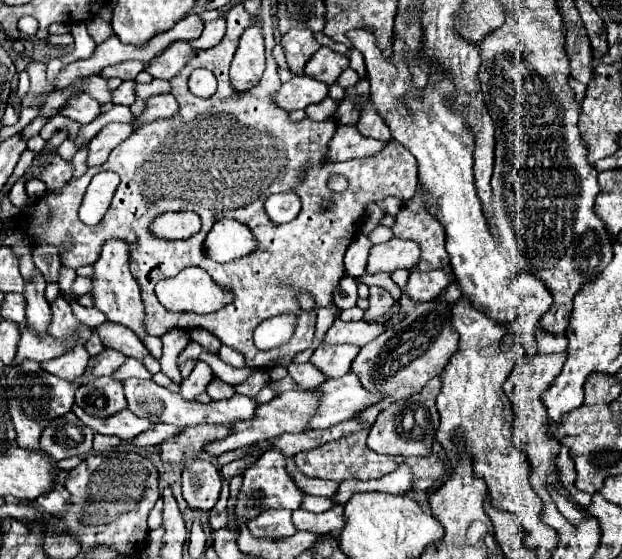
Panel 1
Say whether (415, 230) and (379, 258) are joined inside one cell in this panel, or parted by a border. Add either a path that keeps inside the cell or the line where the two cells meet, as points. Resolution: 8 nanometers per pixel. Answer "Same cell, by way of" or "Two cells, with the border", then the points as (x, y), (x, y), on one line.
Two cells, with the border (394, 237), (410, 239), (411, 241), (417, 242), (417, 245), (420, 245), (421, 258), (418, 262), (418, 265), (416, 266), (416, 269)

